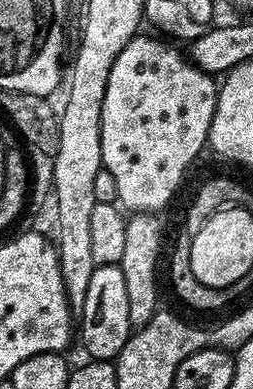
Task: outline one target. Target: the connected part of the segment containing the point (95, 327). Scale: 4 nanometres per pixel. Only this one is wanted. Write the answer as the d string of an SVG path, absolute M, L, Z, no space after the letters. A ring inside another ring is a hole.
M96 265L80 310L83 311L77 314L77 338L83 341L86 357L91 360L118 358L121 348L125 348L133 333L129 320L129 295L125 292L125 272L119 265Z

